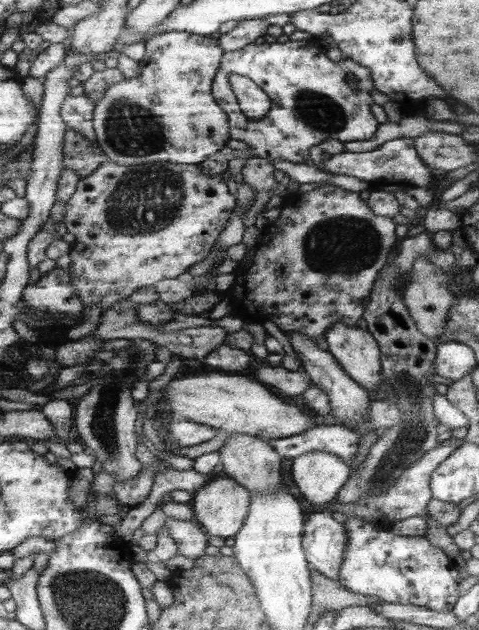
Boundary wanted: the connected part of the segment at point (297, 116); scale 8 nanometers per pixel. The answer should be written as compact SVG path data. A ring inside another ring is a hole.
M306 39L283 43L276 41L252 43L242 50L225 52L221 65L214 80L213 95L217 97L218 104L229 113L231 138L247 142L247 145L253 148L256 157L266 158L269 161L289 160L296 164L306 164L310 163L310 150L322 144L327 138L336 138L342 142L370 140L381 126L370 110L373 103L370 90L376 89L370 69L347 57L333 62L326 56L323 46L310 44ZM230 74L248 76L268 93L273 103L264 118L254 120L240 112L241 104L230 85ZM348 74L354 75L357 80L356 88L348 84Z

